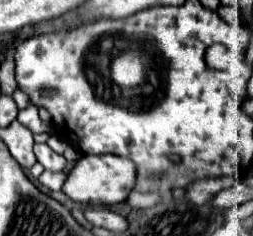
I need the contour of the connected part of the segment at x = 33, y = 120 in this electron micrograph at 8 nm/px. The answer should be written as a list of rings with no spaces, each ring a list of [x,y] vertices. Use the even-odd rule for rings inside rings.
[[[29,104],[25,110],[19,110],[17,120],[19,120],[19,122],[23,122],[23,124],[33,132],[33,134],[49,132],[49,130],[51,130],[51,128],[49,128],[49,124],[41,122],[41,118],[39,118],[39,108],[37,108],[37,106],[33,106],[33,104]]]

